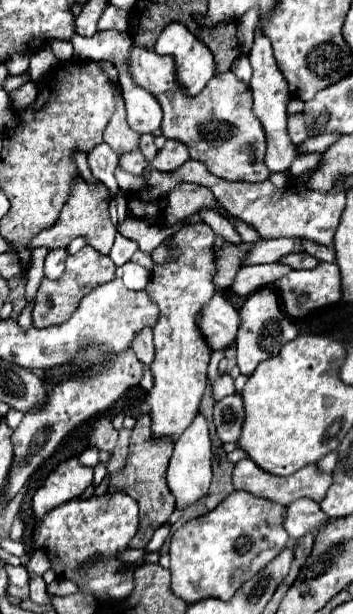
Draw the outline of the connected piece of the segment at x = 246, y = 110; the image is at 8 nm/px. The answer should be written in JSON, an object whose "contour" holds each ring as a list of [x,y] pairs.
{"contour":[[[135,46],[131,52],[131,62],[129,62],[131,74],[139,86],[145,90],[153,92],[155,98],[159,98],[159,104],[163,108],[163,136],[171,140],[179,140],[189,148],[189,156],[197,162],[203,162],[207,170],[223,180],[229,182],[261,182],[269,178],[269,170],[263,162],[265,158],[265,132],[257,116],[253,114],[253,94],[249,84],[241,82],[233,72],[219,74],[211,78],[207,88],[203,88],[201,94],[197,96],[185,96],[181,88],[177,88],[177,82],[173,78],[173,58],[169,56],[157,56],[153,50],[145,50],[141,46]]]}

